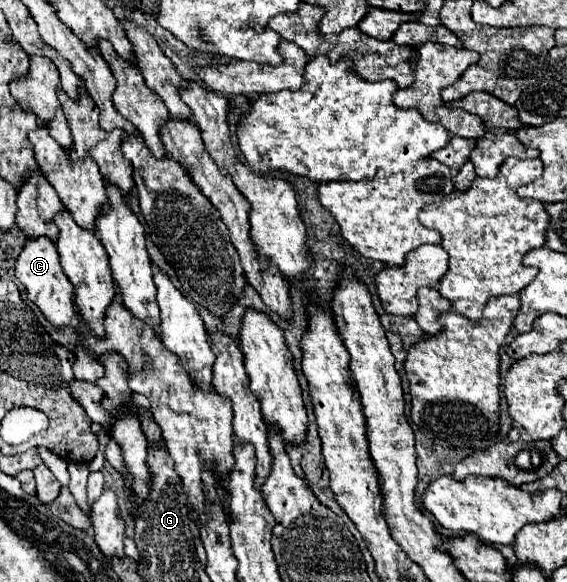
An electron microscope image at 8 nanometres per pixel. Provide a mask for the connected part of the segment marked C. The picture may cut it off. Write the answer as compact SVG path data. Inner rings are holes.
M26 239L26 245L16 259L16 277L26 287L28 299L40 307L52 325L66 327L78 323L74 309L74 289L70 287L70 281L60 267L60 255L50 239Z

